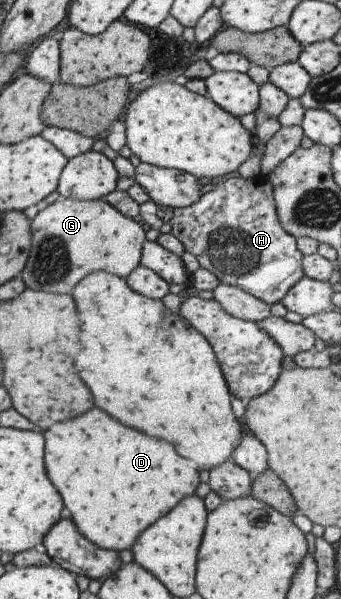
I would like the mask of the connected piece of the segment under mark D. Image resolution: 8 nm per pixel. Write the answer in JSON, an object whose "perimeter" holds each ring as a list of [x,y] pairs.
{"perimeter":[[[91,409],[87,415],[67,419],[51,427],[51,431],[45,429],[42,434],[45,438],[44,464],[47,477],[61,495],[66,515],[74,521],[79,532],[103,549],[119,553],[131,550],[143,529],[167,515],[183,497],[195,493],[197,485],[186,483],[186,473],[177,471],[184,457],[178,455],[175,445],[123,427],[101,409]]]}

